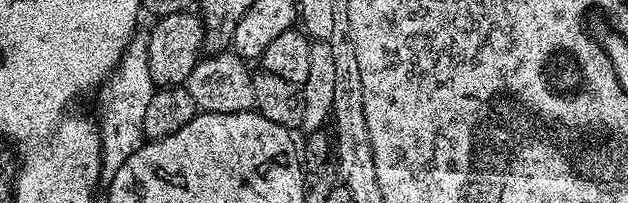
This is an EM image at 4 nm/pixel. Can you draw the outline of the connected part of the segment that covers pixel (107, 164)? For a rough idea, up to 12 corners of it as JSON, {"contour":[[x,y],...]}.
{"contour":[[134,36],[100,90],[101,179],[147,138],[155,86]]}

